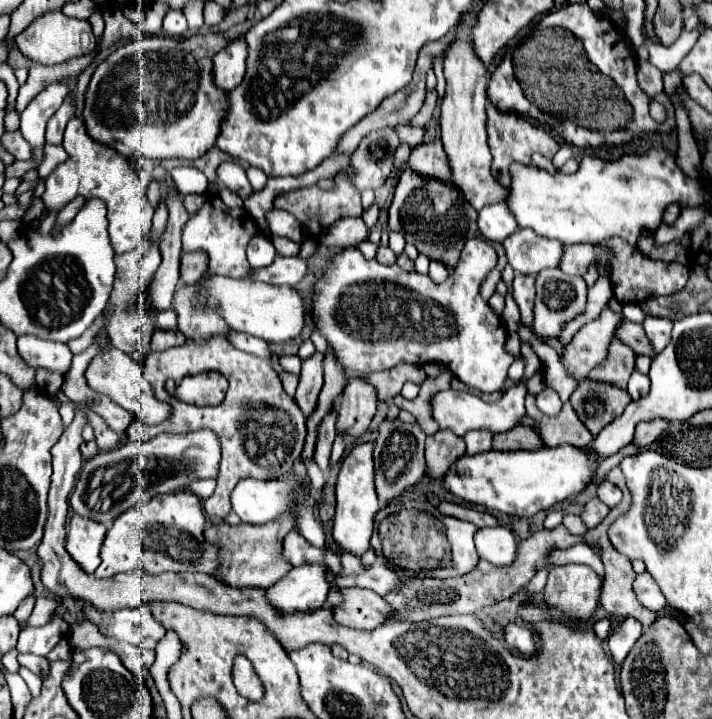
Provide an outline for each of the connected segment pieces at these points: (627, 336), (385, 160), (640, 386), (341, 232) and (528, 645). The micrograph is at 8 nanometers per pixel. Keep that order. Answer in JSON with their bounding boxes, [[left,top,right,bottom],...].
[[617,322,655,358],[351,128,399,190],[629,372,649,400],[321,218,367,246],[503,622,535,656]]

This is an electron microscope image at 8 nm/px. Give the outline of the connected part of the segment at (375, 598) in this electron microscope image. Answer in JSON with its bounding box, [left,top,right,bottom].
[333,588,391,630]

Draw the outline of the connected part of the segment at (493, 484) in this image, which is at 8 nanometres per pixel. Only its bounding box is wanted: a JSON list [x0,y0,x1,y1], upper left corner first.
[441,444,599,518]

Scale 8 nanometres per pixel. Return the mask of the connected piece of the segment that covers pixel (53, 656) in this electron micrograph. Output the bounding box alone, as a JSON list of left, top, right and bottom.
[47,638,71,660]

